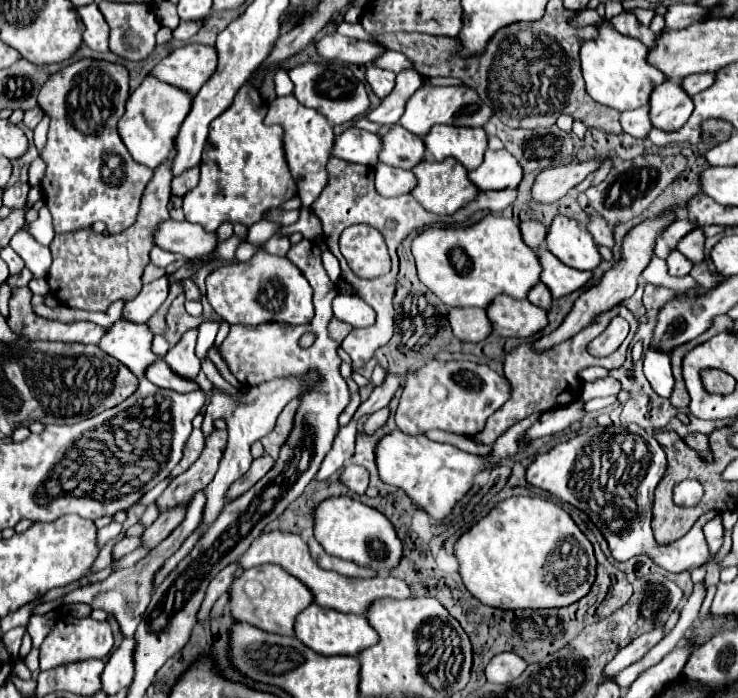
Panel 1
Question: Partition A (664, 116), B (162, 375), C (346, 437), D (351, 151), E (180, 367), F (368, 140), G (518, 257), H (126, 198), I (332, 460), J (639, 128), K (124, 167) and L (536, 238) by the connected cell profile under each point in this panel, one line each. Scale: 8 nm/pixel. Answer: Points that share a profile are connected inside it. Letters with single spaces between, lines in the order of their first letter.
A
B
C I
D F
E
G
H K
J
L

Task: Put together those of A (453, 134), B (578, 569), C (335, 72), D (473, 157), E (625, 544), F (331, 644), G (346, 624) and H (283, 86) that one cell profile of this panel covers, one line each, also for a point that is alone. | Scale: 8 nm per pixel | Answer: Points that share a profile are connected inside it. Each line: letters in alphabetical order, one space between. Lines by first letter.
A D
B
C
E
F G
H

